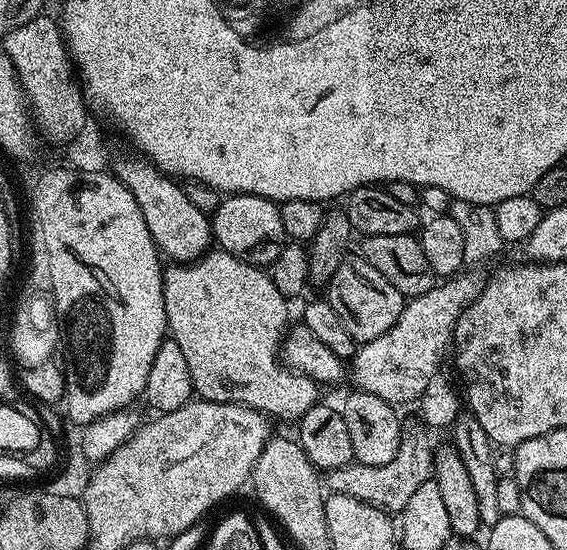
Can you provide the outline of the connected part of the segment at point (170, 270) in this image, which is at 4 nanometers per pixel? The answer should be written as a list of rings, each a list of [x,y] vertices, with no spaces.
[[[211,249],[191,263],[168,266],[163,272],[163,292],[169,337],[177,341],[189,364],[189,377],[195,386],[194,394],[200,400],[208,403],[239,403],[243,407],[260,411],[272,420],[291,421],[297,421],[320,402],[320,384],[307,375],[300,375],[282,366],[277,358],[289,326],[289,303],[281,293],[277,293],[277,285],[273,285],[270,274],[264,268],[254,267],[225,250]]]

